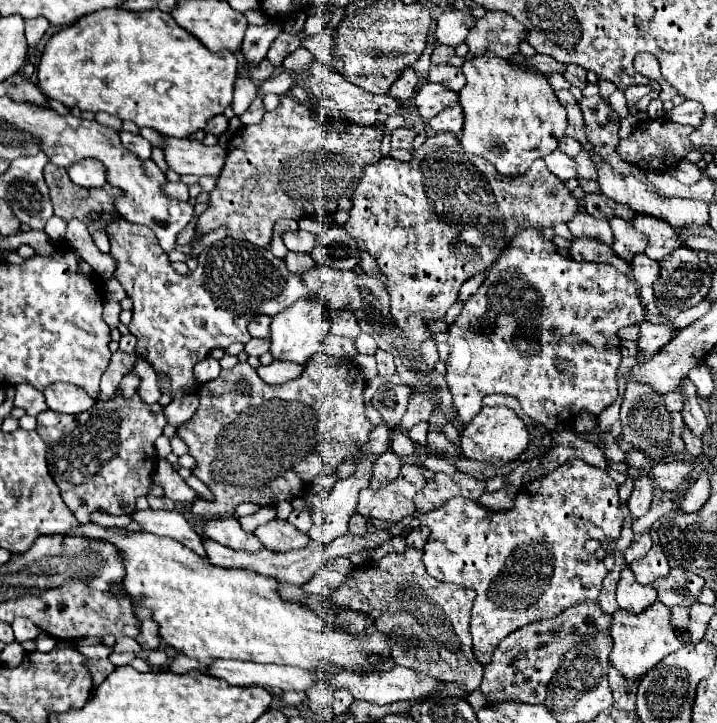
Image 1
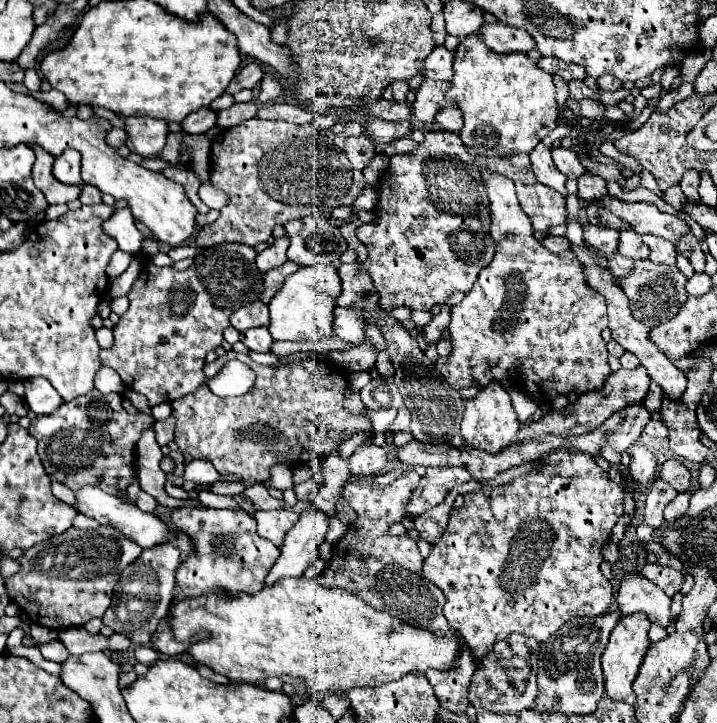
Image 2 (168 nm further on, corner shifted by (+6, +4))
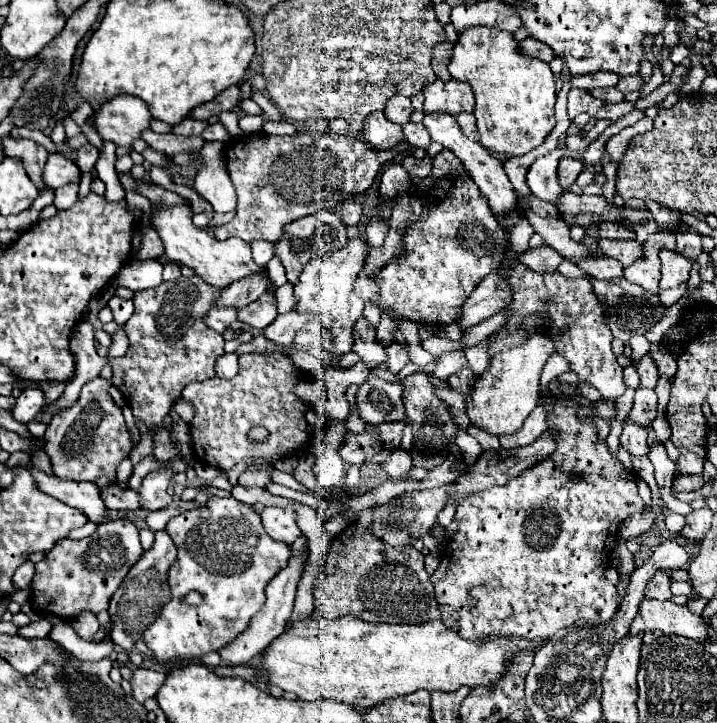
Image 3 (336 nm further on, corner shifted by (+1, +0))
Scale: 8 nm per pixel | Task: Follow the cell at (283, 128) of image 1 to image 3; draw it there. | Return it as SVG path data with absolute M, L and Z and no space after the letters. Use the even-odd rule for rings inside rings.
M314 131L290 137L268 133L234 137L224 145L224 159L238 193L238 207L230 223L214 229L214 237L240 237L246 243L254 239L278 243L284 227L292 221L322 209L338 211L344 201L356 201L364 195L372 187L378 171L388 165L394 155L392 151L374 149L354 135Z

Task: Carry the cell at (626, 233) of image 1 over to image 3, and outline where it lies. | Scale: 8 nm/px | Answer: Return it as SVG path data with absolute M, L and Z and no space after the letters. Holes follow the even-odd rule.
M658 231L658 233L652 233L648 237L648 241L642 245L642 259L634 261L630 267L624 269L624 277L630 281L630 283L636 283L640 287L644 287L646 291L650 293L656 293L658 291L658 281L660 281L660 259L658 259L658 251L666 247L666 249L676 249L676 237L672 231Z

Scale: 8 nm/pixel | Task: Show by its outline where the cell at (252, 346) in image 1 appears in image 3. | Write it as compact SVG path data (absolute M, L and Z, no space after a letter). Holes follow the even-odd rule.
M286 313L278 315L266 329L262 329L262 335L272 341L274 345L290 345L294 341L294 335L302 325L306 323L308 317L302 317L300 313Z

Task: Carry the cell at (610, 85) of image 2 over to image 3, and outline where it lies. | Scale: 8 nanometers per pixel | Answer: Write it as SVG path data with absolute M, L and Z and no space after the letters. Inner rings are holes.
M628 75L628 77L622 77L616 85L618 91L622 93L630 93L630 91L638 91L642 85L642 77L640 75Z

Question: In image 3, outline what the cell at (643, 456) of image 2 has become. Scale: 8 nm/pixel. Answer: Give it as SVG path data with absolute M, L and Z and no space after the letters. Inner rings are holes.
M632 423L624 425L624 433L620 437L620 445L632 455L632 457L646 457L648 455L648 441L646 441L648 431L642 427L636 427Z

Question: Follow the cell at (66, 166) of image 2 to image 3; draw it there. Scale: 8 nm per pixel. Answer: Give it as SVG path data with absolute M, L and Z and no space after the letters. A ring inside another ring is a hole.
M52 153L48 157L46 167L44 167L44 181L46 181L48 187L60 189L60 187L70 185L70 183L80 183L82 181L82 171L70 159L58 157L58 155Z

